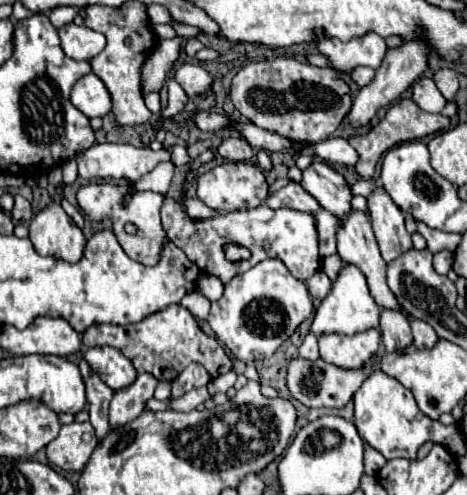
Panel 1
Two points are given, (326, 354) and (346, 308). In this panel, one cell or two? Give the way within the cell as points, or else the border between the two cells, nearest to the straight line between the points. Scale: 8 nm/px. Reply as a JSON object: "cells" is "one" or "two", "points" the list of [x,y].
{"cells":"two","points":[[318,337],[322,336],[323,334],[342,334],[345,336],[354,336],[359,332],[365,332],[365,330],[379,330]]}

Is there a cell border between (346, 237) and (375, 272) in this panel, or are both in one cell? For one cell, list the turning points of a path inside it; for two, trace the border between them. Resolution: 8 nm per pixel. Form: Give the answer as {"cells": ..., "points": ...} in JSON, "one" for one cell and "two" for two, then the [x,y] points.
{"cells":"one","points":[[354,250]]}

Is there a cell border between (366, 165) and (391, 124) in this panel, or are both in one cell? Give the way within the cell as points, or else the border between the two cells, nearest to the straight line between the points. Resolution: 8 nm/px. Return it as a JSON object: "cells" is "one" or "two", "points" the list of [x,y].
{"cells":"one","points":[[376,145]]}

